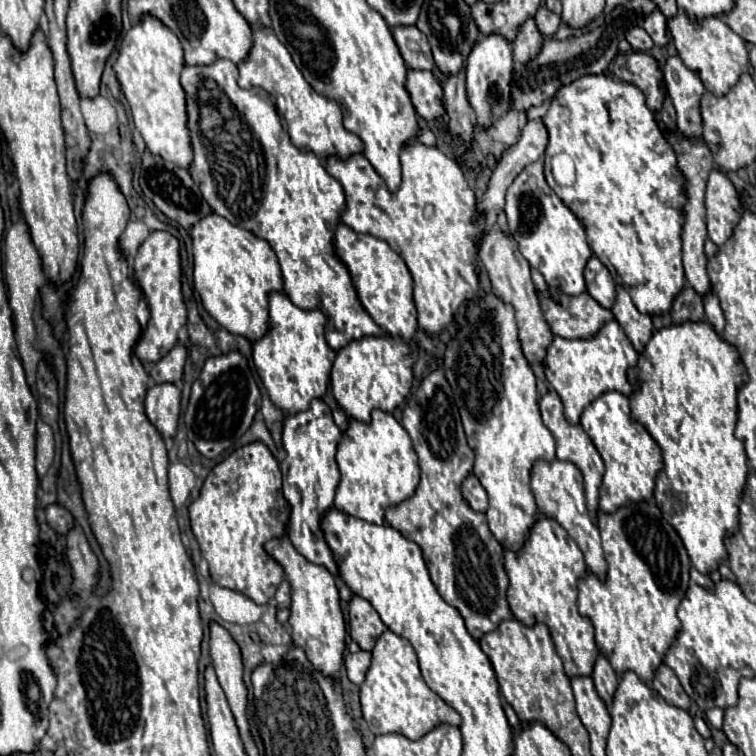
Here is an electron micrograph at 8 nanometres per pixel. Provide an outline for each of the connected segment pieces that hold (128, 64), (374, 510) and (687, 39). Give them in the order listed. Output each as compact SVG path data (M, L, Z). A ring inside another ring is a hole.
M147 16L141 24L133 24L133 28L125 34L113 68L129 102L135 128L143 136L147 148L163 160L189 170L189 164L193 164L193 148L189 144L189 128L185 124L185 90L179 82L185 60L177 36L157 18Z
M373 410L369 424L349 418L349 430L343 434L343 440L337 450L337 464L341 472L341 482L335 494L335 508L371 524L383 524L385 510L389 506L397 506L403 500L411 498L419 484L419 462L417 462L417 454L413 450L411 438L405 432L405 428L391 414L383 410Z
M679 12L675 18L669 20L669 32L683 64L693 74L697 74L703 86L715 96L723 96L725 92L729 92L737 84L741 74L745 74L751 66L747 42L739 34L735 34L721 18L705 18L703 22L699 22L691 20L685 12Z

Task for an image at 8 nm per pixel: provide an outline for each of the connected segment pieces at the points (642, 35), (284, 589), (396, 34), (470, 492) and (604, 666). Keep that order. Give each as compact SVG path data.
M631 28L629 32L627 32L627 42L633 46L633 50L641 50L641 52L649 52L651 48L653 48L653 40L651 40L651 36L643 30L643 28Z
M283 580L279 584L275 600L277 600L277 608L289 608L291 606L291 586L289 586L287 580Z
M397 26L391 32L409 68L413 70L433 70L435 68L429 42L425 34L417 30L417 26Z
M473 474L467 476L467 480L463 482L463 496L465 496L465 500L469 502L469 506L475 512L485 512L487 506L489 506L487 492L485 492L485 488L481 486L481 482Z
M597 656L591 678L593 678L595 690L599 692L601 700L609 706L609 696L613 696L613 688L617 688L617 674L613 672L613 668L605 656Z

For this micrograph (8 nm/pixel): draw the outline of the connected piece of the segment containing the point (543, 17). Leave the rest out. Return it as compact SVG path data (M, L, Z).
M541 6L541 8L537 10L537 14L535 14L535 24L537 24L539 32L541 32L545 38L551 38L551 36L557 32L557 28L559 28L561 18L559 18L557 14L549 12L545 6Z

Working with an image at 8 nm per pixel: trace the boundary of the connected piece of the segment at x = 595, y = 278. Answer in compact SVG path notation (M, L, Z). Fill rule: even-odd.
M593 256L587 266L585 266L585 282L587 282L587 292L603 306L611 308L615 304L615 280L611 278L609 270L599 262L597 256Z

